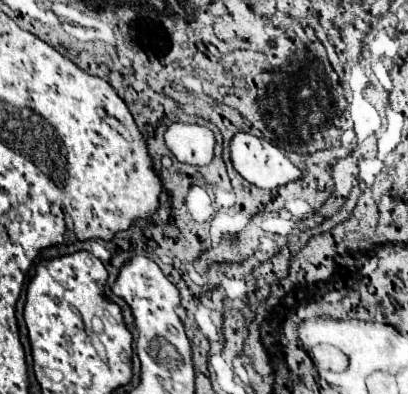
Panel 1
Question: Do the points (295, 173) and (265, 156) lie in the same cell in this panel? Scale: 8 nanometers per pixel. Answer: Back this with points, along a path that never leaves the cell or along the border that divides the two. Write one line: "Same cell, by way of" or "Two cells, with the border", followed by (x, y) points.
Same cell, by way of (260, 166)

